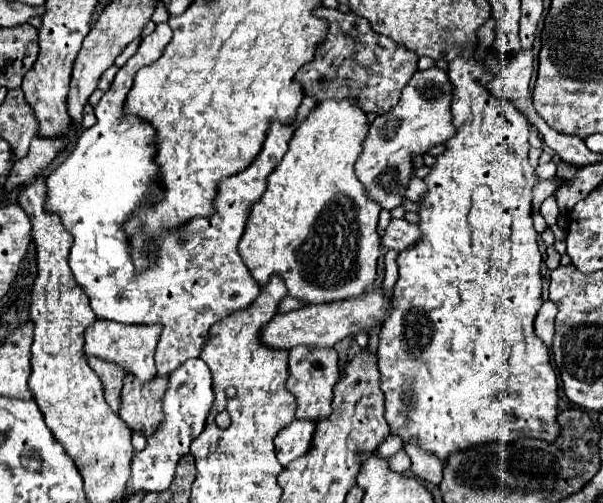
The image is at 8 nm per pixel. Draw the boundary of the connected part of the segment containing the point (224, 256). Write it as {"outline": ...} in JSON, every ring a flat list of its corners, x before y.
{"outline":[[157,24,155,32,145,36,139,44,139,50,127,60,127,64,123,68,119,68,111,90,107,94,103,94,101,102,95,106,97,124,79,134,79,140,73,148,73,152,47,178,47,204,45,204,45,208,49,212,61,216,67,232,73,236,69,266,75,274,77,284,89,296,91,308,97,314,97,318,115,320,121,324,143,324,143,326,161,324,163,330,161,330,161,338,159,338,157,354,155,354,155,364,157,364,159,376,169,376,185,360,197,358,201,354,203,344,209,338,209,328,215,322,229,316,231,312,247,308,261,292,259,284,249,276,249,270,245,268,245,264,237,252,237,244,239,244,239,238,243,236,251,206,263,196,265,186,267,186,267,176,281,162,281,156,287,152,287,144,295,130,293,126,273,122,273,126,269,126,265,144,261,148,261,152,257,154,257,160,253,160,253,164,249,168,245,168,245,172,239,172,231,178,221,180,217,196,213,200,215,214,197,216,197,218,185,222,185,226,179,226,173,230,163,230,161,234,157,234,155,240,145,248,149,266,143,272,137,272,131,256,123,256,123,252,129,252,129,236,125,234,125,222,141,206,151,206,151,204,159,202,163,198,163,186,161,186,161,176,159,176,161,168,155,162,155,154,157,154,155,132,157,130,136,115,125,115,123,110,125,110,127,92,133,86,133,78,135,78,137,70,155,62,163,54,163,50,169,44,172,36,173,30,169,28,169,24]]}

